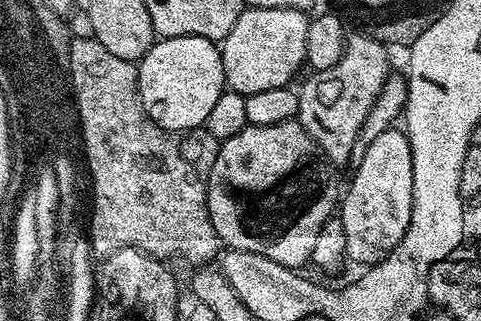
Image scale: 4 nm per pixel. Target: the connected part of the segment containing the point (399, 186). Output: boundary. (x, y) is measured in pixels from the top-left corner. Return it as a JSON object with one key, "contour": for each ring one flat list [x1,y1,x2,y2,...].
{"contour":[[393,129,370,141,366,157,355,164,356,176,352,188,345,190,338,207,339,218,346,221,348,228,347,258,363,265,375,265,402,241,412,216,412,150,408,136,403,130]]}

